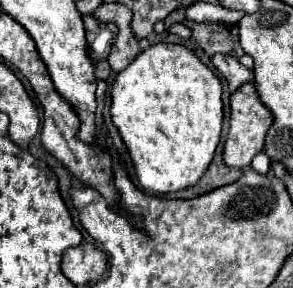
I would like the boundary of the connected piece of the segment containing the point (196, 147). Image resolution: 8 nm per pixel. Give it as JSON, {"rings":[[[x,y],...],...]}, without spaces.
{"rings":[[[157,43],[123,69],[111,87],[111,119],[133,159],[139,183],[155,195],[193,187],[209,169],[223,131],[219,77],[183,45]]]}

